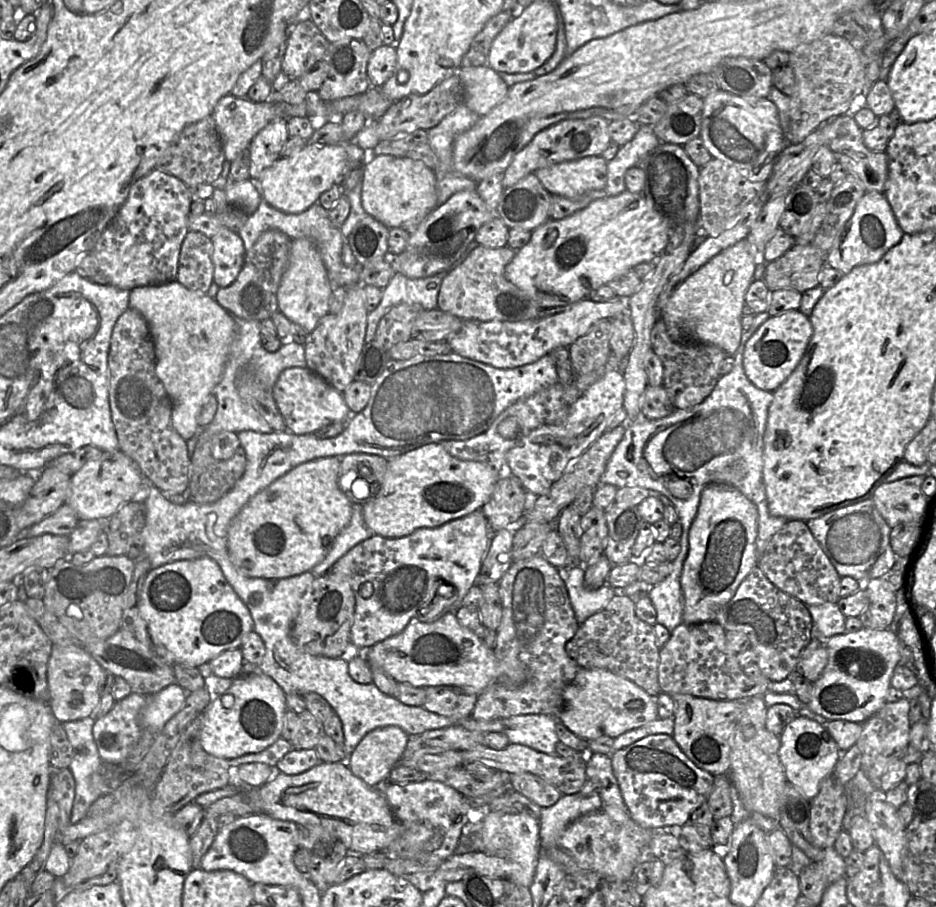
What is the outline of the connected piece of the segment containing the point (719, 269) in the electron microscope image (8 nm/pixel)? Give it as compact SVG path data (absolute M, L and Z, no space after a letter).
M746 238L723 250L690 275L660 312L669 336L675 341L686 338L714 345L728 356L736 353L741 335L745 295L754 280L757 248Z

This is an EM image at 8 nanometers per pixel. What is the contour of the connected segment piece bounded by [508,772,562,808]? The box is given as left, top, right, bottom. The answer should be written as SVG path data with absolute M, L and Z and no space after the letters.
M510 774L509 788L527 797L541 808L554 805L562 793L545 779L531 774Z

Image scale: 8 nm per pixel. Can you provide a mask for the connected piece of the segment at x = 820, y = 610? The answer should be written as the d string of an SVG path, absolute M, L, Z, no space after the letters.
M837 603L806 606L812 618L812 638L827 640L834 635L846 633L846 617L839 610Z

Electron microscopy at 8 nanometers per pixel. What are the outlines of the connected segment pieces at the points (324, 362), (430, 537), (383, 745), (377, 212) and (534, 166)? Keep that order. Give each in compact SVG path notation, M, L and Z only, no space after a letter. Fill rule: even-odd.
M358 283L345 288L346 296L341 311L324 316L317 327L310 332L304 344L306 367L342 393L354 381L356 365L365 344L368 318L364 304L363 285Z
M479 509L435 528L419 528L410 535L400 538L372 535L354 546L330 569L330 572L344 577L355 595L350 641L361 651L367 650L374 644L402 632L413 618L431 622L445 612L454 612L476 583L492 534L485 515ZM439 588L445 590L443 603L438 607L441 611L437 614L430 613L429 604Z
M398 726L376 728L364 736L346 763L370 787L379 787L400 761L407 742L408 734Z
M369 155L361 190L363 209L390 228L418 225L437 206L436 176L422 161L406 156Z
M592 116L586 119L566 119L538 132L533 139L518 152L503 173L502 185L508 188L526 175L553 164L573 161L588 156L600 156L611 142L608 133L609 121Z

